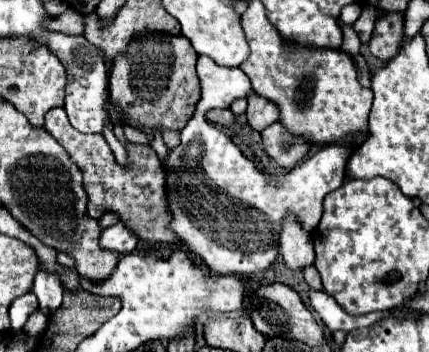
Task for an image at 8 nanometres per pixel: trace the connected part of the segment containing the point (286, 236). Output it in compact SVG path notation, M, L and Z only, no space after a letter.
M288 213L280 231L280 255L284 257L290 269L302 269L314 263L314 247L312 237L304 231L296 219L296 215Z

